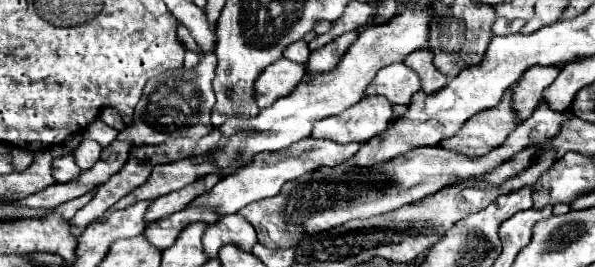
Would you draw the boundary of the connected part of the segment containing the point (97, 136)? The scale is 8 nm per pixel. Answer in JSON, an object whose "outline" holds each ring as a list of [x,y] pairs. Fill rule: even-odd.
{"outline":[[[97,118],[91,126],[87,126],[87,130],[83,132],[83,138],[93,138],[95,142],[99,142],[105,148],[117,138],[117,130],[107,126],[105,122],[101,122],[101,118]]]}

